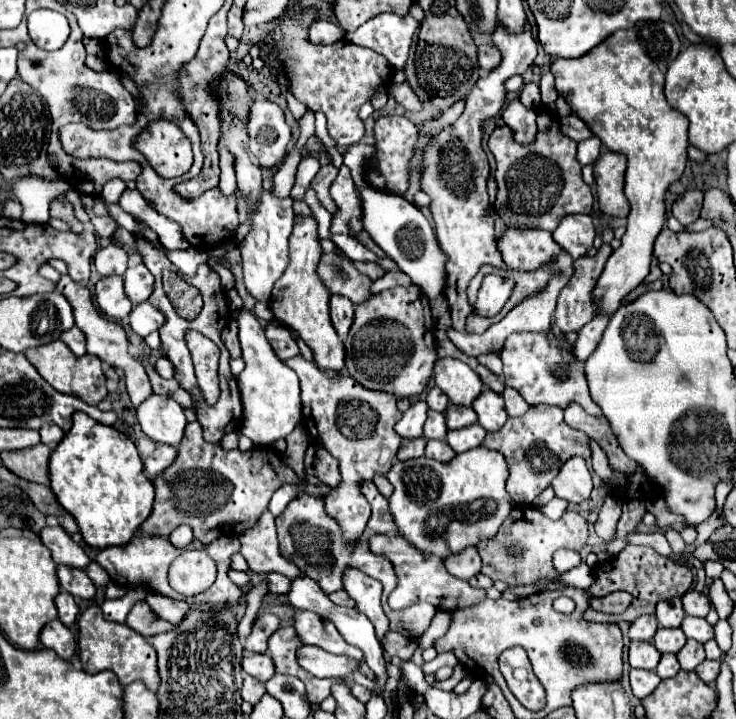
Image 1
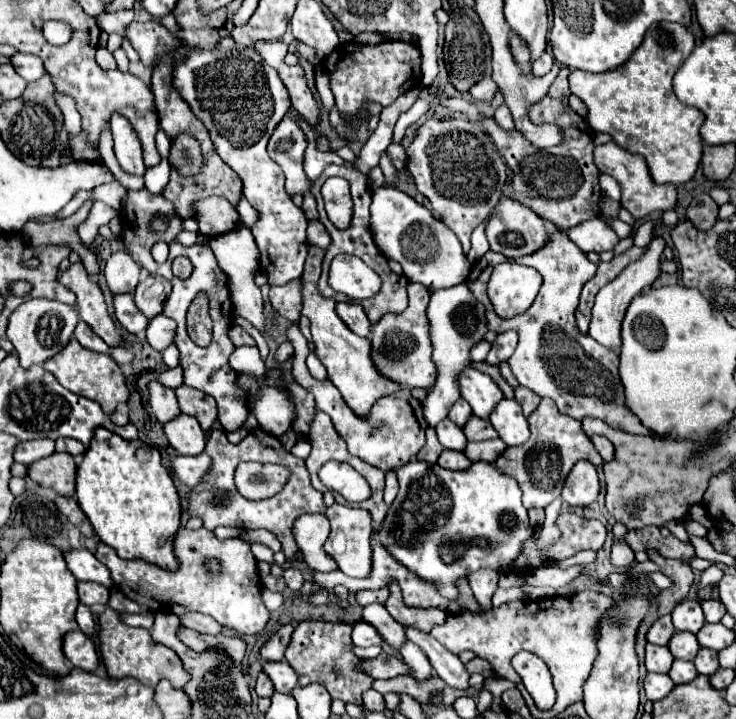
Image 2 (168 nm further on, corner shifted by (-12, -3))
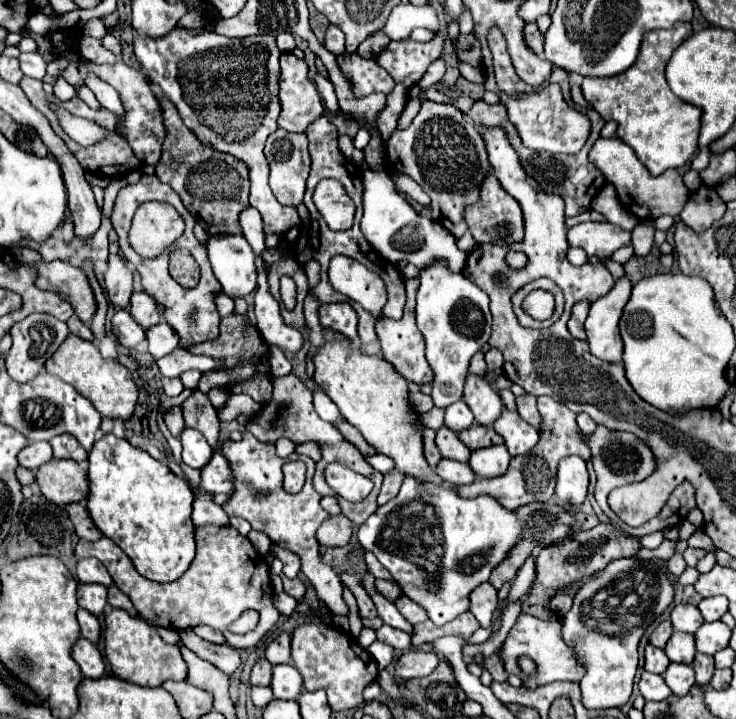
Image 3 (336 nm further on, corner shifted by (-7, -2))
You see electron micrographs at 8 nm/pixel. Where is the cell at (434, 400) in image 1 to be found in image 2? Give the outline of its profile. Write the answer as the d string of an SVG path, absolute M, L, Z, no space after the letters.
M458 398L458 400L454 402L454 406L452 406L452 410L450 410L448 418L450 418L454 424L464 426L464 424L466 424L466 420L470 418L470 414L472 414L470 404L468 404L464 398Z

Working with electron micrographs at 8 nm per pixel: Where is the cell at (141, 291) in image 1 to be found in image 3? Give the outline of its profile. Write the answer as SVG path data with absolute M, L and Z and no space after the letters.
M133 293L131 305L129 305L129 313L143 329L149 329L149 327L161 323L159 305L147 293Z

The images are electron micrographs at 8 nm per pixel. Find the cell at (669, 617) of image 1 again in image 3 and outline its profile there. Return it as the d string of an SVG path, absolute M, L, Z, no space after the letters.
M681 603L671 611L671 623L673 623L675 631L695 633L703 625L703 617L695 605Z

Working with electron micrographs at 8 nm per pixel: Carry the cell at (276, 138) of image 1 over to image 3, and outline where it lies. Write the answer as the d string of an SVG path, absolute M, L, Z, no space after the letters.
M277 129L275 133L271 133L267 137L265 157L271 167L269 185L271 185L271 191L277 197L277 201L281 205L291 205L291 207L297 207L299 203L303 203L305 183L307 183L307 175L309 175L309 167L311 167L311 157L307 151L307 135L305 133L287 133L285 129Z

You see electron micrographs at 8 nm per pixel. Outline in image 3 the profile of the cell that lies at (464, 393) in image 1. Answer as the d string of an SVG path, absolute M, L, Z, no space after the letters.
M469 375L465 381L465 403L475 415L475 421L479 425L493 425L499 419L499 413L503 411L503 401L497 391L493 391L487 381L481 377Z

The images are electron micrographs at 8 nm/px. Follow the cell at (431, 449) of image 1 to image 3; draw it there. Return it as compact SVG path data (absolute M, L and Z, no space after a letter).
M441 459L435 473L449 485L471 485L471 481L475 481L475 473L471 471L471 467L459 461Z

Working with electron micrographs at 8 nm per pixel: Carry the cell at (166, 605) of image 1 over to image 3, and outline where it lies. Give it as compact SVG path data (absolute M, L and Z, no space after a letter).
M199 625L199 627L195 627L193 631L195 631L201 639L205 639L205 641L209 641L209 643L219 643L219 645L225 643L223 633L219 633L219 631L215 631L215 629L207 627L207 625Z

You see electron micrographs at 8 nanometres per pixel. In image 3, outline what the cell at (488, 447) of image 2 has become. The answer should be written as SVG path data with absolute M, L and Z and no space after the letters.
M493 445L471 453L469 465L477 477L499 477L507 471L511 455L505 445Z

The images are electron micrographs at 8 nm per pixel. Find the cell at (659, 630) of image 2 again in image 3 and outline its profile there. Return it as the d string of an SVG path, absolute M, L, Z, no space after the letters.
M663 621L663 623L661 623L661 625L651 633L649 643L655 645L655 647L661 647L661 649L663 649L663 647L667 645L671 633L673 633L673 625L671 625L671 621Z

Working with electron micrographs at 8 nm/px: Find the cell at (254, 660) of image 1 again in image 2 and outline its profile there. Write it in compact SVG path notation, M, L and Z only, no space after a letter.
M286 660L284 662L266 662L262 668L268 674L268 678L272 680L276 692L290 694L290 690L298 684L298 676Z

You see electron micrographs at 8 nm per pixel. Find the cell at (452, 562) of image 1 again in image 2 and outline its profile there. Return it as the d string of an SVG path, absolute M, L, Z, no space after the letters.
M476 570L476 574L468 576L470 588L476 596L476 600L480 602L482 608L490 608L490 598L494 594L494 590L498 588L498 572L496 570Z

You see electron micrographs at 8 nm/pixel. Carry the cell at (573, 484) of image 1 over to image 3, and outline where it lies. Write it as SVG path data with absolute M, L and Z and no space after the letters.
M567 457L559 461L557 469L557 487L555 495L569 505L581 505L587 497L589 473L585 461L579 457Z

